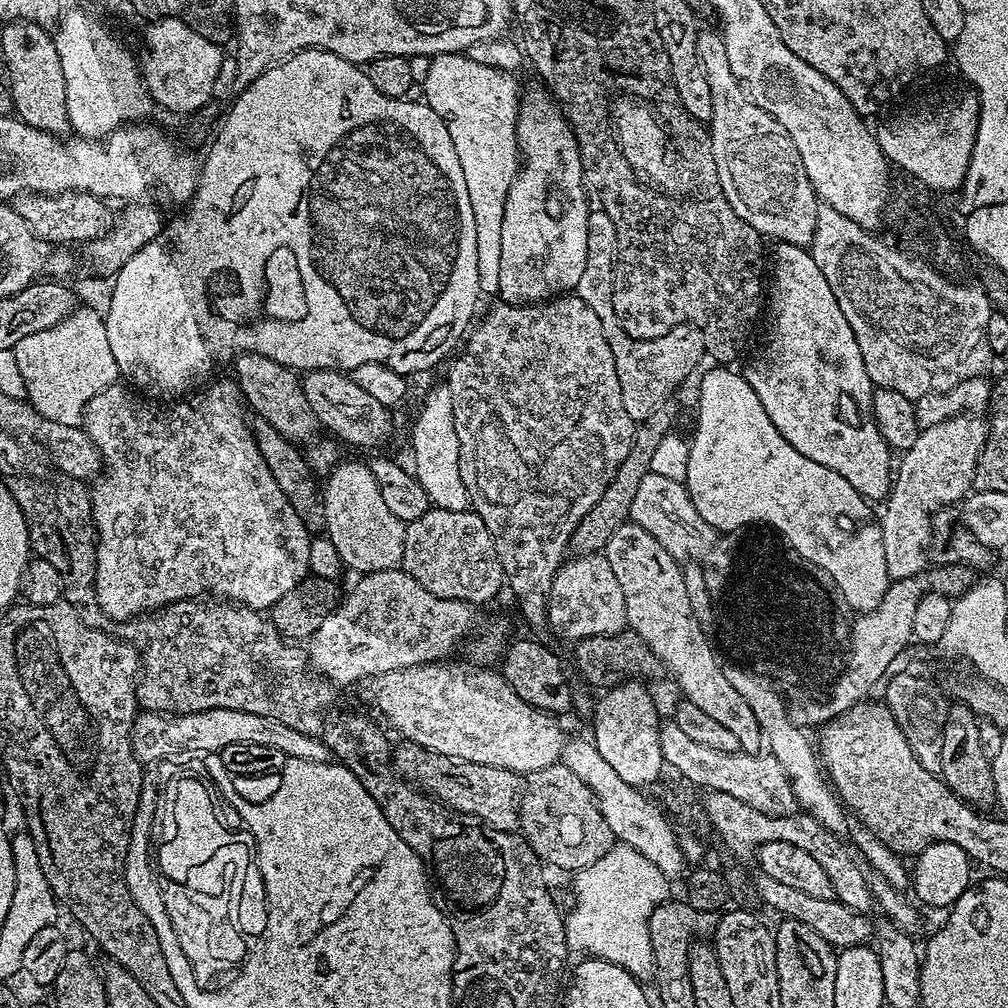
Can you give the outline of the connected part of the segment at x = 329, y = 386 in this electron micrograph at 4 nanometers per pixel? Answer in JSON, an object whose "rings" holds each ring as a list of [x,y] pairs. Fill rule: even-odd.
{"rings":[[[312,370],[303,377],[304,397],[314,410],[317,425],[329,428],[331,435],[345,445],[357,444],[360,448],[368,448],[371,444],[380,444],[388,436],[392,428],[389,409],[383,404],[374,402],[370,394],[362,394],[358,386],[354,386],[351,377],[340,370]]]}

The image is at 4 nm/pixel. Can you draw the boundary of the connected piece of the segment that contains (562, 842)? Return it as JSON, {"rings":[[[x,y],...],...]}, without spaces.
{"rings":[[[560,762],[527,777],[520,793],[519,831],[541,861],[573,870],[590,866],[614,845],[591,790]]]}

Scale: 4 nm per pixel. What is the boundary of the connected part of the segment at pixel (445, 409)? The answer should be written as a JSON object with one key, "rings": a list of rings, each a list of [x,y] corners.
{"rings":[[[446,384],[430,391],[412,428],[414,450],[414,475],[437,508],[462,511],[469,507],[468,491],[458,469],[458,438],[453,422],[453,396]]]}

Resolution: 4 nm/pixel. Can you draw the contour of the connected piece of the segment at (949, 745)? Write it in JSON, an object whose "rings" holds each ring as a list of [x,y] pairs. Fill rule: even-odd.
{"rings":[[[956,702],[951,705],[946,714],[946,722],[940,739],[940,757],[942,766],[939,775],[948,788],[966,804],[971,804],[977,810],[988,810],[996,802],[994,790],[994,774],[992,762],[986,758],[982,751],[982,737],[978,735],[980,720],[976,712],[970,710],[965,704]]]}

